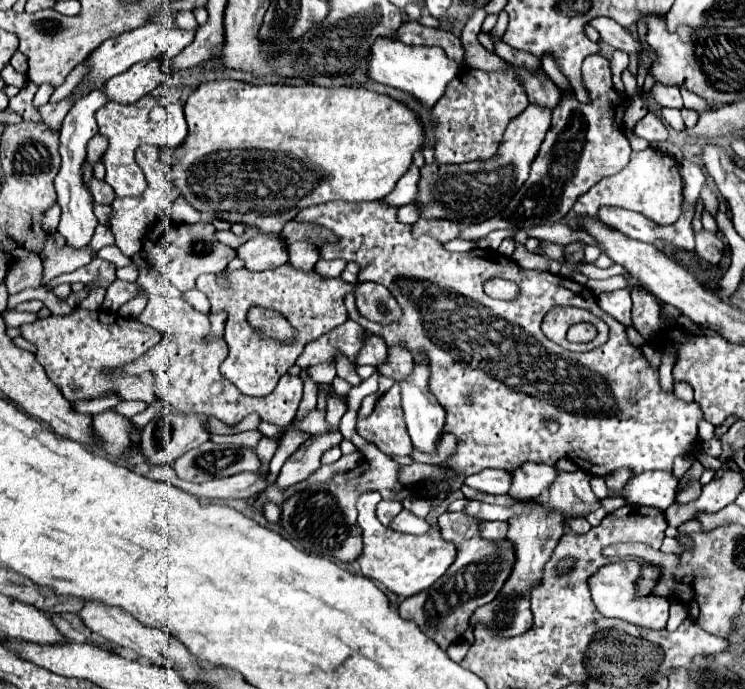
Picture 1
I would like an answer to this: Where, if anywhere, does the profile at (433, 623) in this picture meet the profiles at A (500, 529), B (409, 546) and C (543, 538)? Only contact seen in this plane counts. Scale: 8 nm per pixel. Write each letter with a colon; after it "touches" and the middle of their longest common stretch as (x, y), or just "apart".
A: touches (486, 537)
B: touches (445, 570)
C: touches (503, 584)

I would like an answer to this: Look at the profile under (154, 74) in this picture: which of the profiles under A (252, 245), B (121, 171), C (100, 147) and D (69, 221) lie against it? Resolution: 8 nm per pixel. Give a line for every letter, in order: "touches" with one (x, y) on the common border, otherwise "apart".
A: apart
B: touches (130, 103)
C: apart
D: touches (104, 94)

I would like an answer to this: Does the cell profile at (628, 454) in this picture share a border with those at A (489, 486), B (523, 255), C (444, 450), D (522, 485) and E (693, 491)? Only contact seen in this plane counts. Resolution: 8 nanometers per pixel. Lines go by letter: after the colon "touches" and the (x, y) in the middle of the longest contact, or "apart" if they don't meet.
A: touches (484, 469)
B: touches (526, 267)
C: touches (455, 446)
D: touches (532, 461)
E: apart

